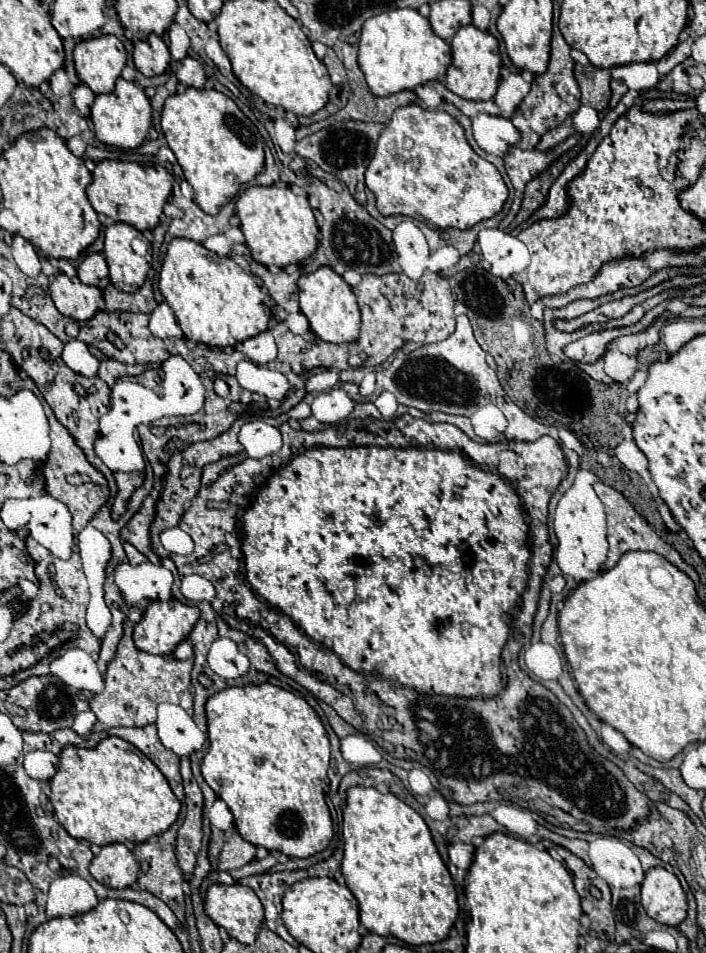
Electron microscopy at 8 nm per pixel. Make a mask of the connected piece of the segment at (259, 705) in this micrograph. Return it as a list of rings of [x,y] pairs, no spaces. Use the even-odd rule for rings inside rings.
[[[273,684],[231,686],[207,700],[207,728],[209,748],[201,762],[201,772],[205,782],[233,812],[241,838],[255,846],[265,846],[269,852],[279,850],[291,858],[307,858],[323,852],[333,838],[331,814],[323,792],[331,748],[315,710],[303,698]]]

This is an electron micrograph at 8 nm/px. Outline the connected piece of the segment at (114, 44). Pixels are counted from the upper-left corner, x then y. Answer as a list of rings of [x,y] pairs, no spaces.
[[[99,36],[75,46],[75,70],[95,94],[109,94],[127,62],[127,52],[119,38]]]

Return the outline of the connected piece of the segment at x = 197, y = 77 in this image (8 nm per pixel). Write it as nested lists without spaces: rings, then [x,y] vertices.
[[[187,56],[175,64],[175,74],[183,86],[191,86],[191,88],[203,88],[205,80],[207,80],[201,64],[197,60],[193,60],[191,56]]]

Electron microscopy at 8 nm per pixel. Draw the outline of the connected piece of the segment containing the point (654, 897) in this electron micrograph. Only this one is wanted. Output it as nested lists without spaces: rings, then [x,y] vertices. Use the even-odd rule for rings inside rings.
[[[661,866],[649,868],[641,884],[641,904],[645,912],[667,926],[677,926],[687,916],[687,898],[677,876]]]

